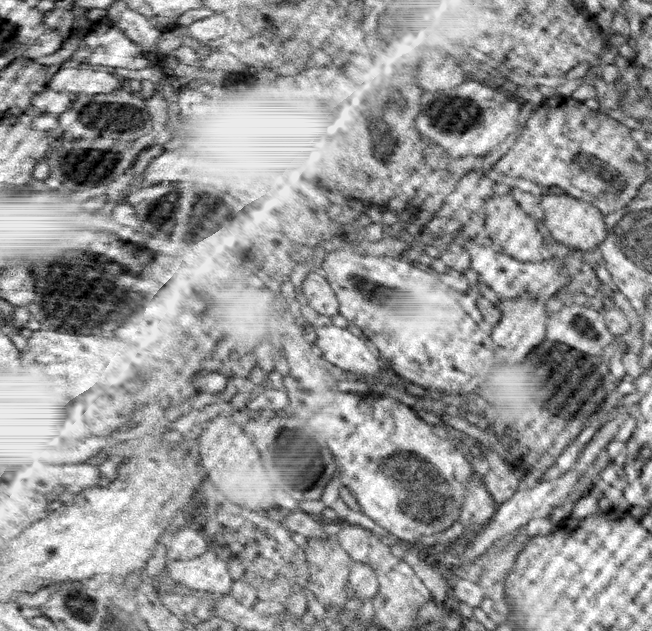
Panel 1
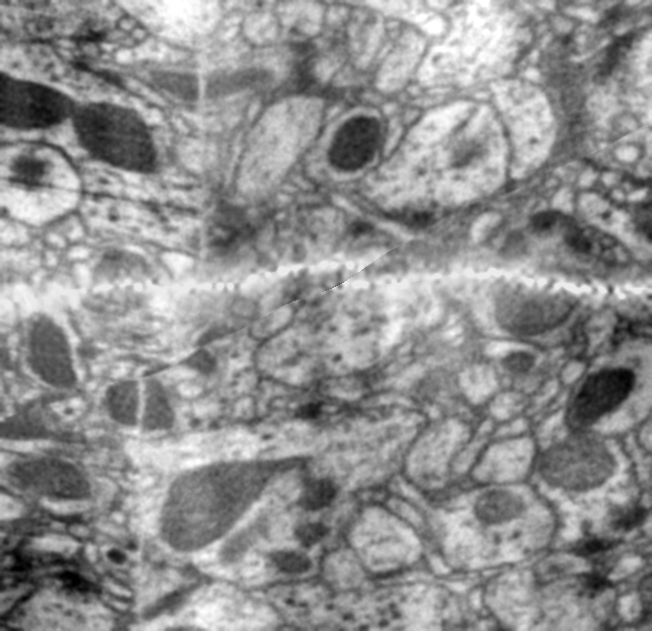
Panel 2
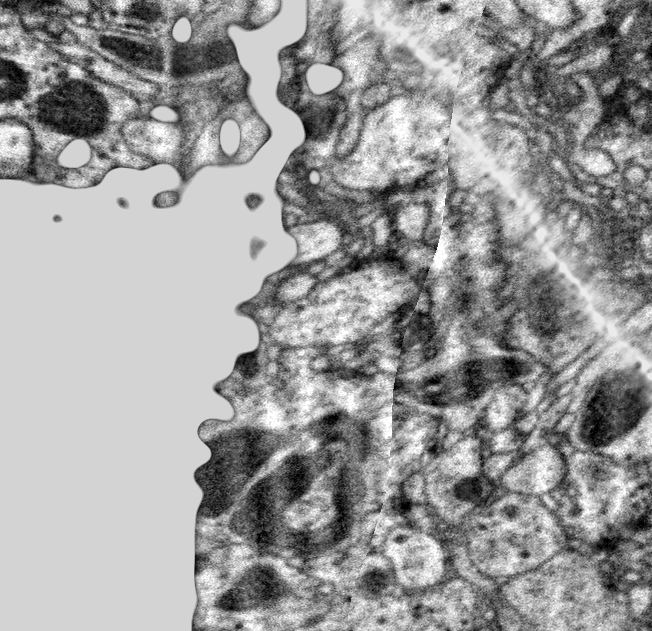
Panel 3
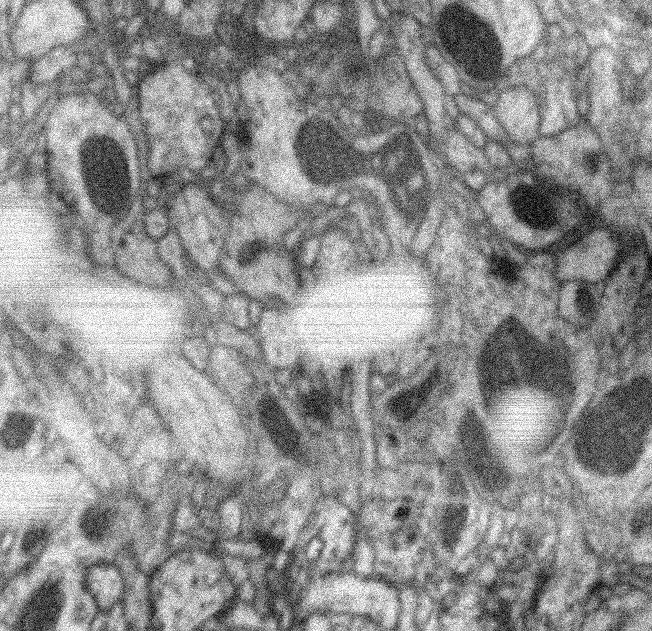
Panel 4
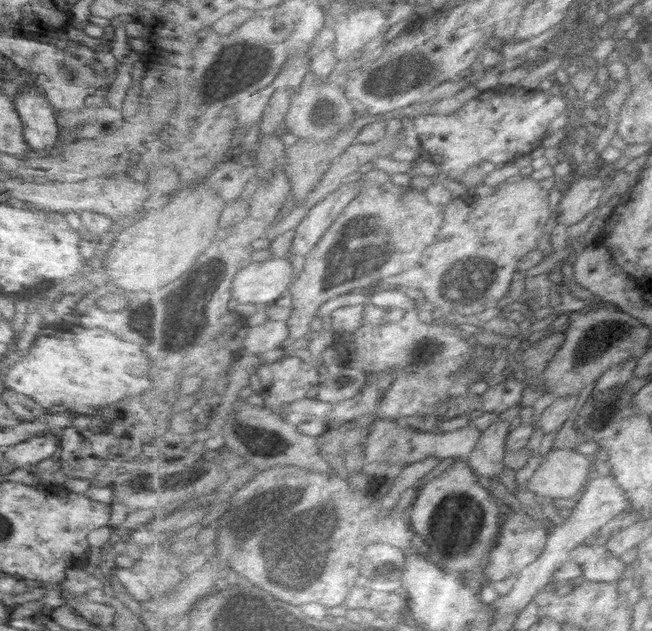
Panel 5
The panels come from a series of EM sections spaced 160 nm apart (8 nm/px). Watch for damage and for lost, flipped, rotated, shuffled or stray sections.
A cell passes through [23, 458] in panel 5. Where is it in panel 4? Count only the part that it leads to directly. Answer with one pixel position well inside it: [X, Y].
[337, 594]

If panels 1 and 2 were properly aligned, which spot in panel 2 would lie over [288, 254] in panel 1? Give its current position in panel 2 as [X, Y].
[231, 351]

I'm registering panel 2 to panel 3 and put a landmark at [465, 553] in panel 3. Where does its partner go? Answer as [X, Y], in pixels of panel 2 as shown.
[446, 547]

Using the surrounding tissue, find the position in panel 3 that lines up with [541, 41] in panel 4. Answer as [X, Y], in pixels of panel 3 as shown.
[626, 484]

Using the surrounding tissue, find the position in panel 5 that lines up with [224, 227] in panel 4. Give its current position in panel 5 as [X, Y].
[377, 203]

